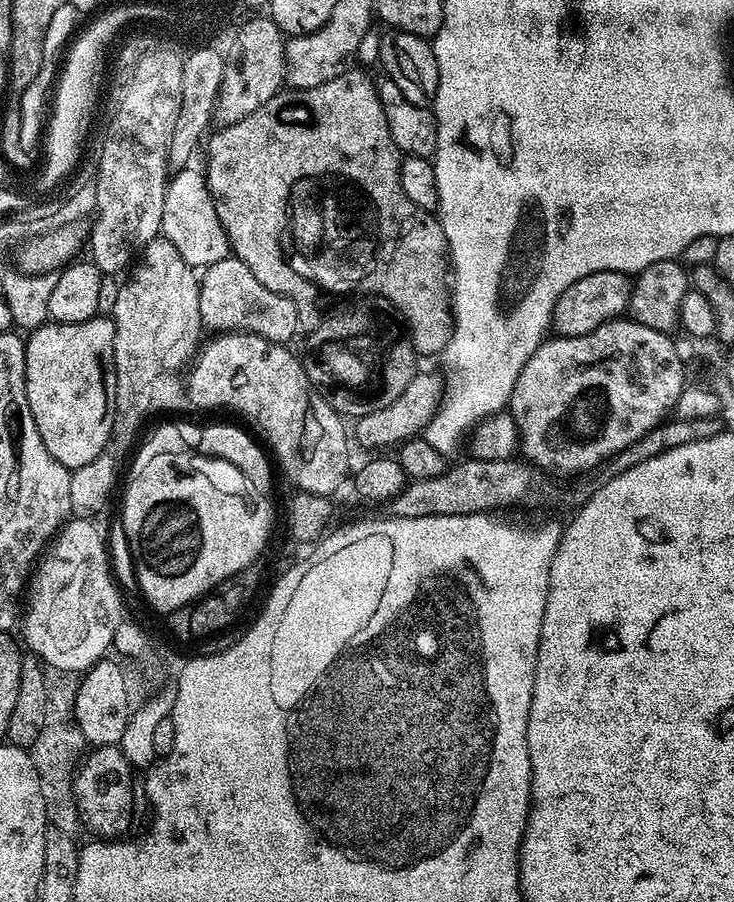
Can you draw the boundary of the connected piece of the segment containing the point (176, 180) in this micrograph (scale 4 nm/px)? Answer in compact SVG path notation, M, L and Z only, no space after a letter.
M189 166L179 169L169 179L166 198L162 206L160 231L165 239L174 244L186 263L195 270L209 268L230 255L226 230L222 222L218 222L218 214L214 210L208 181L205 180L203 171L199 167L196 169L196 166Z

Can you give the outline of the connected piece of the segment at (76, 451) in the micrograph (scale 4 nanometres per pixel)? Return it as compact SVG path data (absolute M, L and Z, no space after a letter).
M93 318L86 322L78 322L77 324L47 322L41 324L40 327L29 331L24 340L24 361L26 362L26 370L24 371L26 374L26 402L30 406L30 414L34 414L34 426L38 426L38 434L42 434L42 442L46 446L48 453L54 458L58 458L58 462L62 462L62 466L66 466L70 470L86 466L87 463L93 462L93 460L104 454L108 447L108 443L111 440L112 421L115 414L114 338L115 326L112 324L111 319Z

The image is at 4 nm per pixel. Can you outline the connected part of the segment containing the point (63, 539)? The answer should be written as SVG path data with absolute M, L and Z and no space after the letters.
M69 519L63 528L49 541L44 557L37 563L27 593L29 604L24 614L20 631L24 634L23 643L36 658L49 669L64 661L67 675L83 674L97 661L107 655L112 648L114 634L124 622L122 596L109 572L106 542L91 519Z

